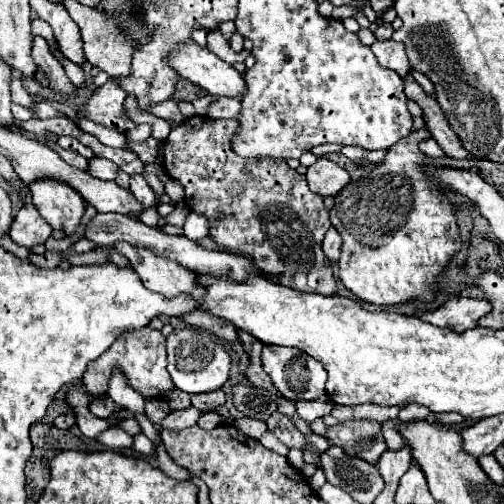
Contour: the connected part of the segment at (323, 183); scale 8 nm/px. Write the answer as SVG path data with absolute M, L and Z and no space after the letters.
M320 157L314 165L308 167L306 179L308 179L310 191L324 197L324 195L336 195L338 189L342 189L350 181L350 175L338 163Z

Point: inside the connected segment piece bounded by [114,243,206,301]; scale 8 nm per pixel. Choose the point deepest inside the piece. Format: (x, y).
(159, 274)

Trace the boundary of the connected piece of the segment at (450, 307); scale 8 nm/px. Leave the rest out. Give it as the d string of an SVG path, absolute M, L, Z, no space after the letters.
M450 297L432 311L422 311L418 317L436 327L450 327L454 331L466 331L476 327L476 321L490 311L490 303L482 299Z

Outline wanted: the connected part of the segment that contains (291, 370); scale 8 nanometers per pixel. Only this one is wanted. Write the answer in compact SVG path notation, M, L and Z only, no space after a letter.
M264 345L262 347L262 367L264 371L272 377L276 389L290 401L300 401L300 399L318 399L326 395L326 371L324 367L310 355L302 353L298 347L274 347L274 345Z

